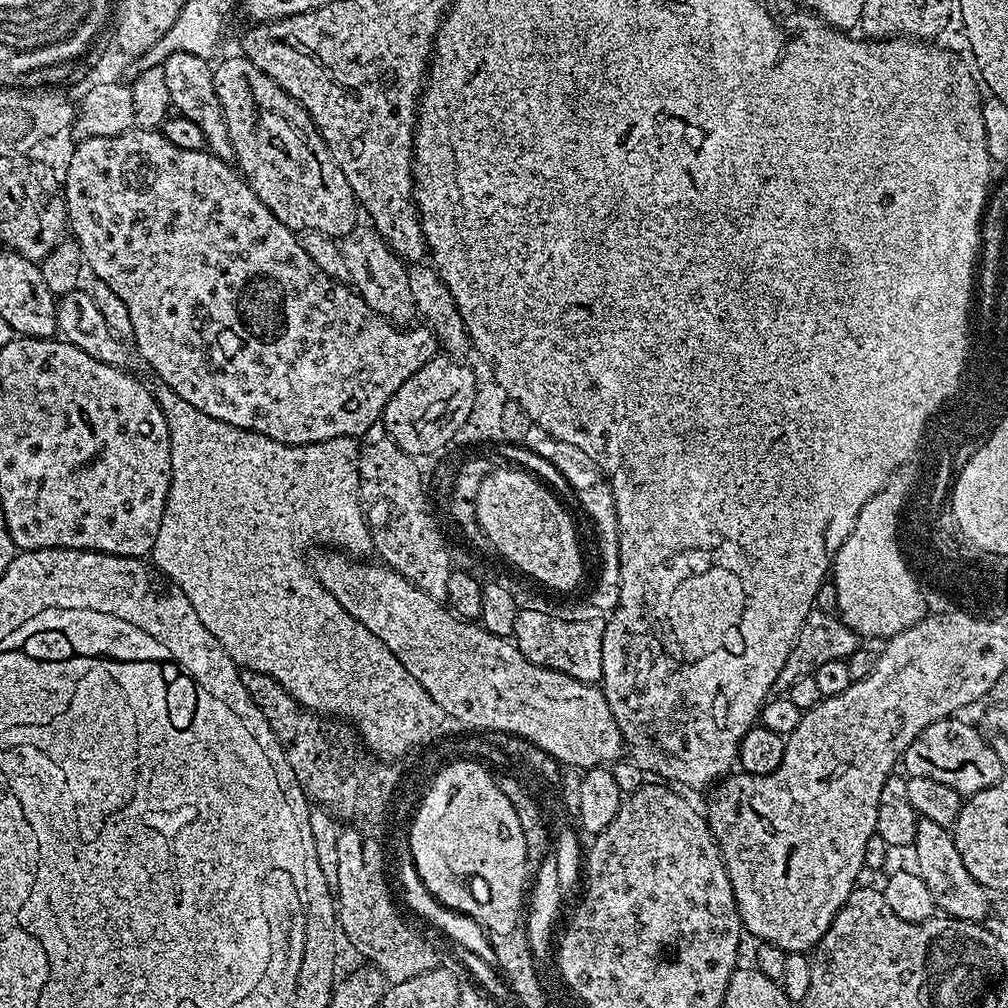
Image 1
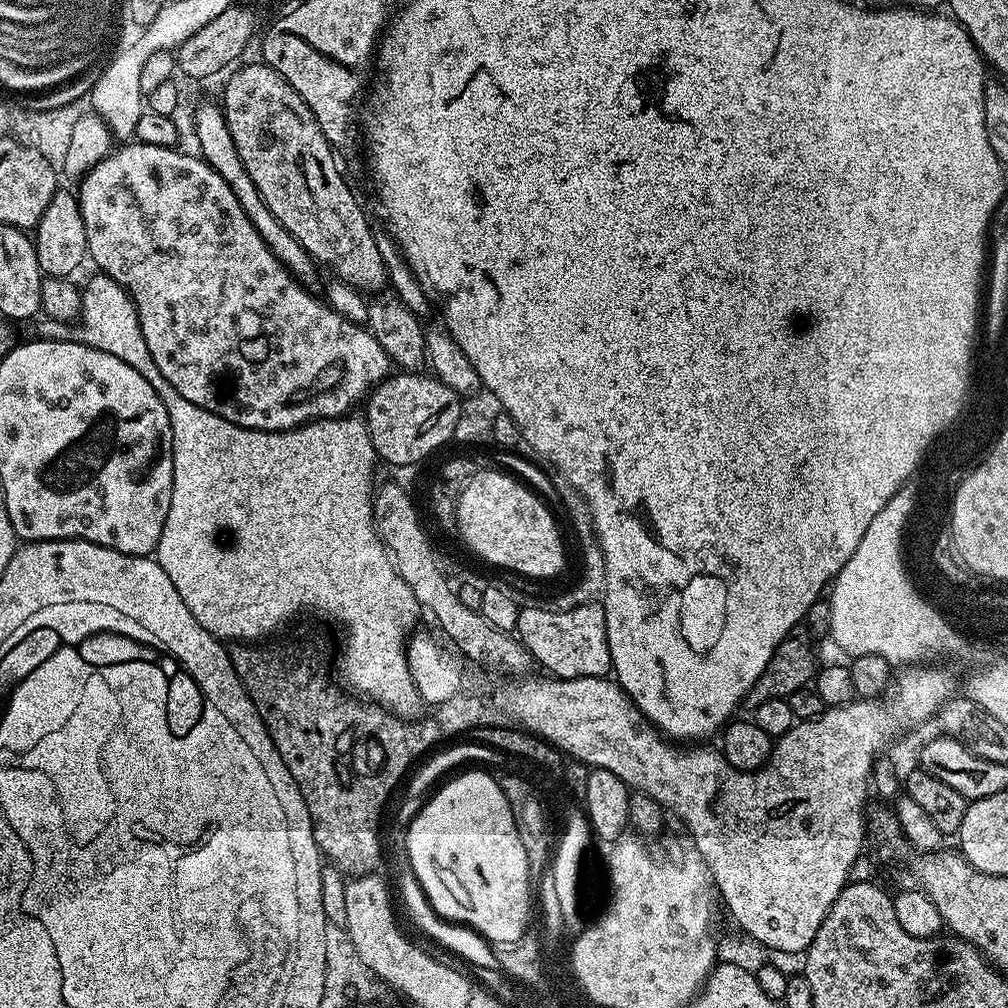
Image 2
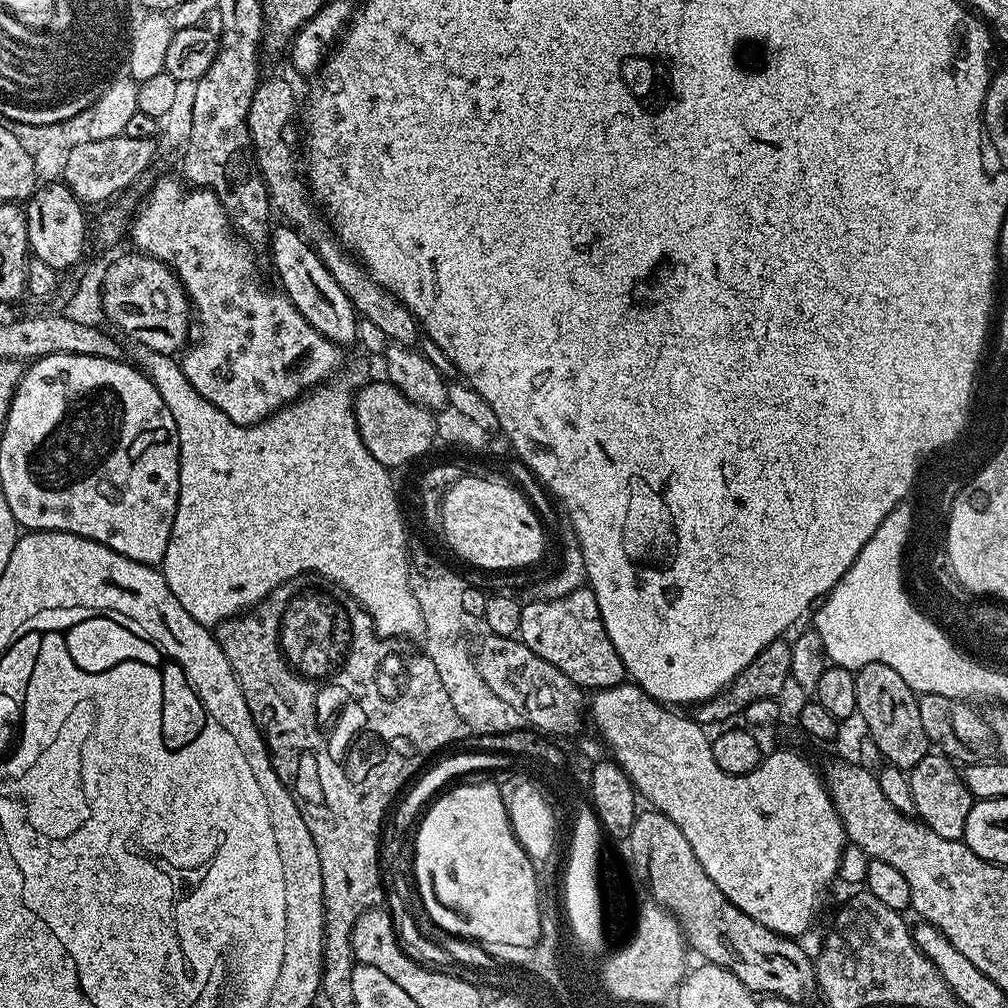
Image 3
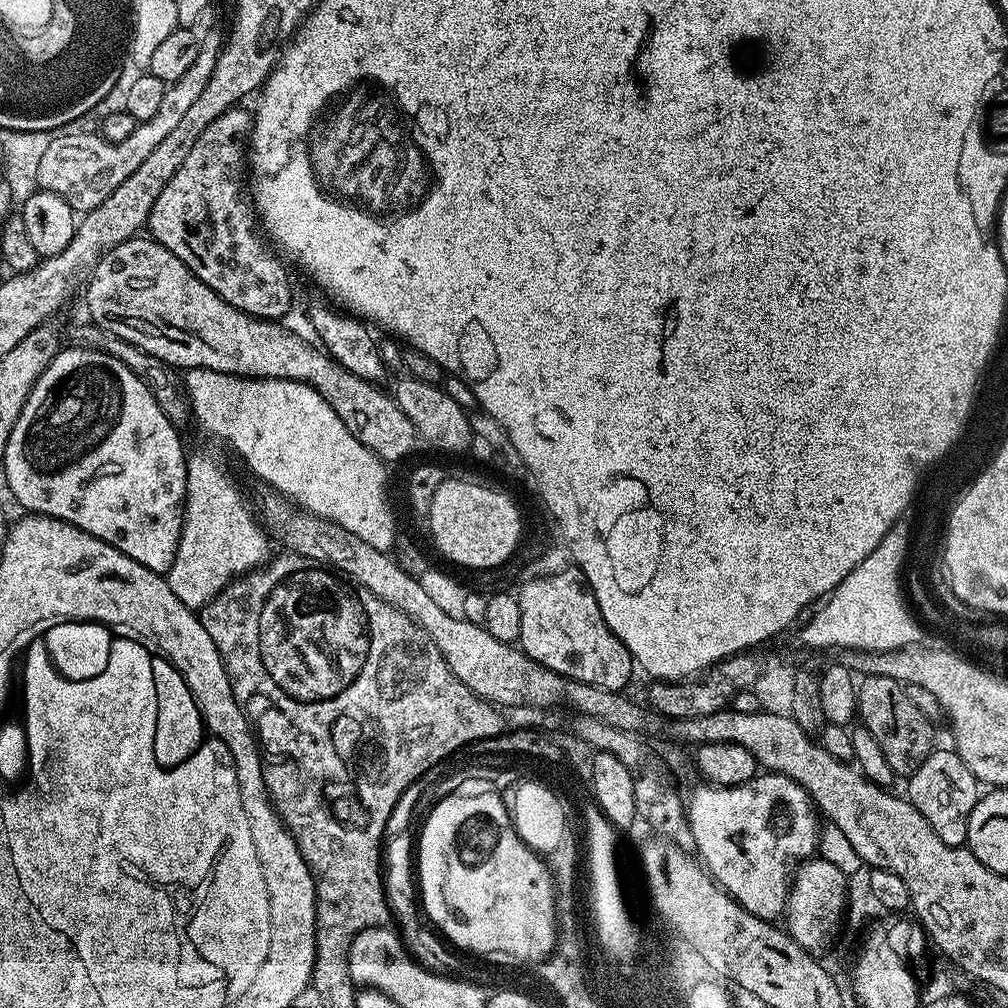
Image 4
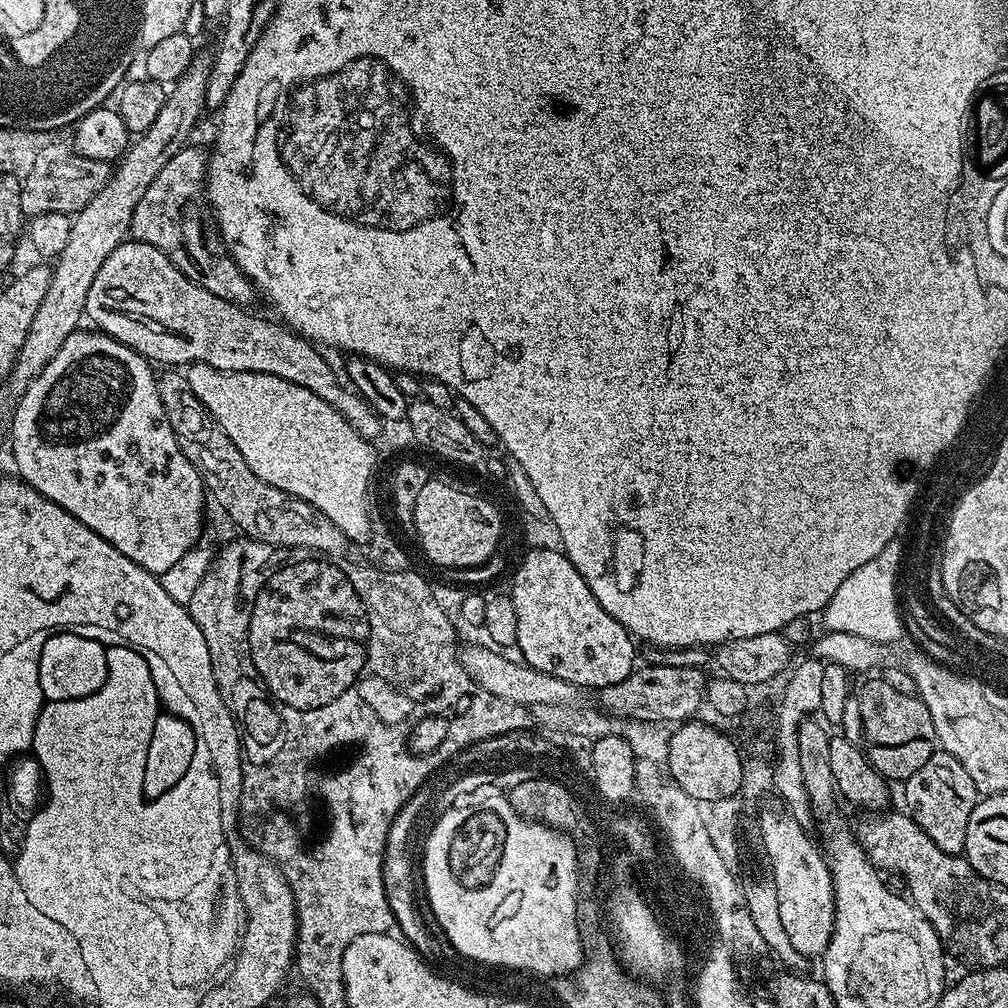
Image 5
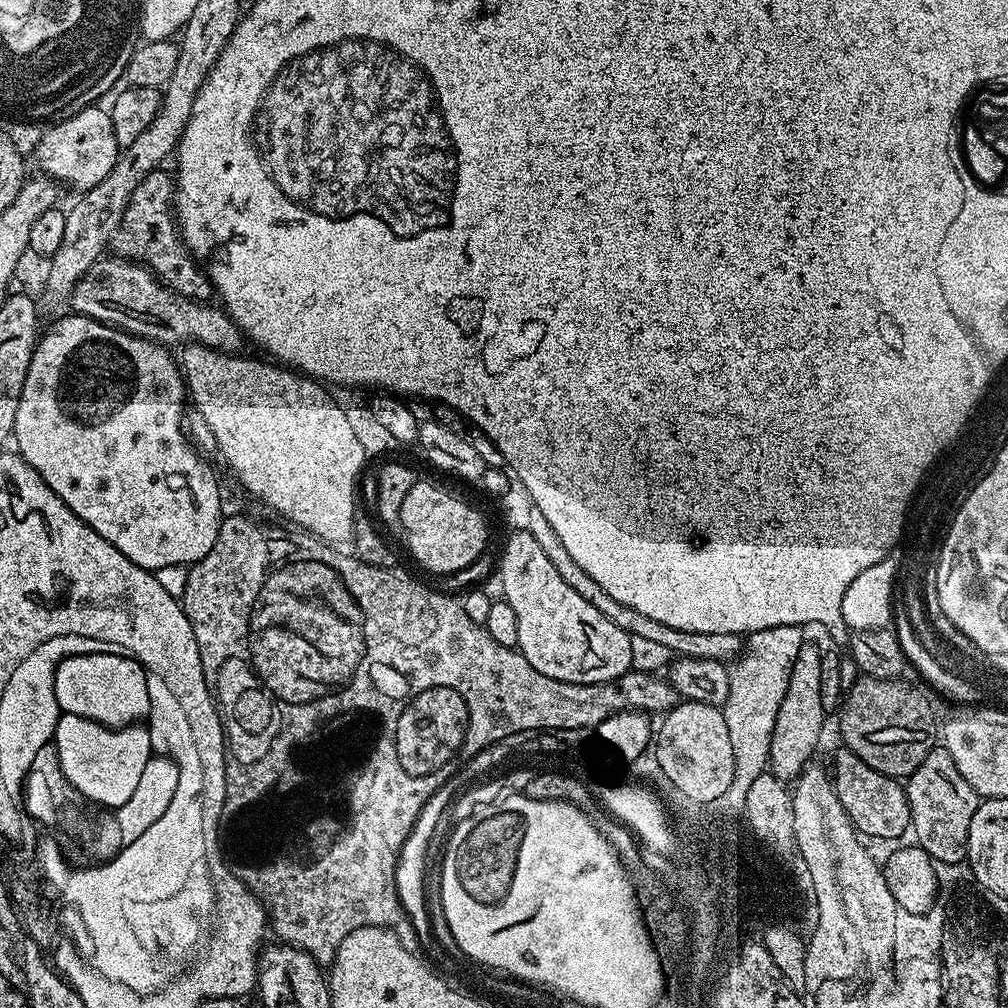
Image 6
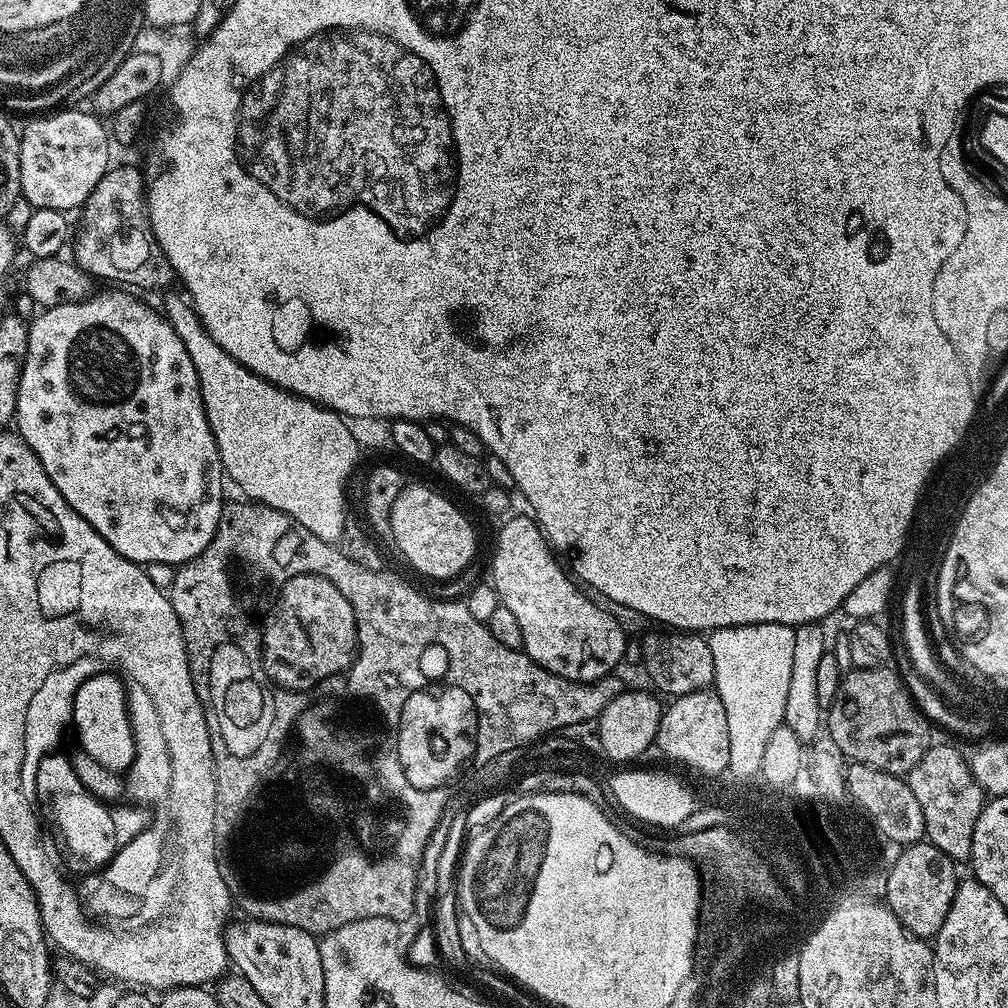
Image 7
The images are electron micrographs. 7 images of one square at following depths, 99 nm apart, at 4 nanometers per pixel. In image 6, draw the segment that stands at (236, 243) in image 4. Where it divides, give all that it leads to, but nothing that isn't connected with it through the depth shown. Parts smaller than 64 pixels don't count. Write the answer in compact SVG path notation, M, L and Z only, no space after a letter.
M164 170L146 174L134 190L124 211L122 222L114 234L111 251L121 260L143 264L170 290L193 302L208 302L213 299L214 289L208 273L195 256L184 247L174 215L174 180Z

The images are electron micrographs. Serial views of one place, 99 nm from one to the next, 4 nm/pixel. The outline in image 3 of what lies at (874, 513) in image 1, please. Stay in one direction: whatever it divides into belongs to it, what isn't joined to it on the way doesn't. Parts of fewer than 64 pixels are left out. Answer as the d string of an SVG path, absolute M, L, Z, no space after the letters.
M908 508L886 514L882 526L874 530L870 542L854 558L852 568L842 574L822 608L814 614L814 627L831 663L855 670L870 662L882 662L897 671L913 692L922 694L929 690L940 694L939 688L948 688L948 684L956 688L960 684L960 672L956 672L960 660L956 656L966 654L927 614L913 611L905 599L909 591L900 590L898 554L908 524Z

